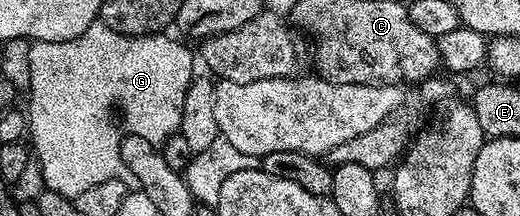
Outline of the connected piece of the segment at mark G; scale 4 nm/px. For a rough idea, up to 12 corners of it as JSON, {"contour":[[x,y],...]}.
{"contour":[[99,20],[31,41],[45,189],[120,180],[124,134],[181,131],[196,77],[170,36]]}

